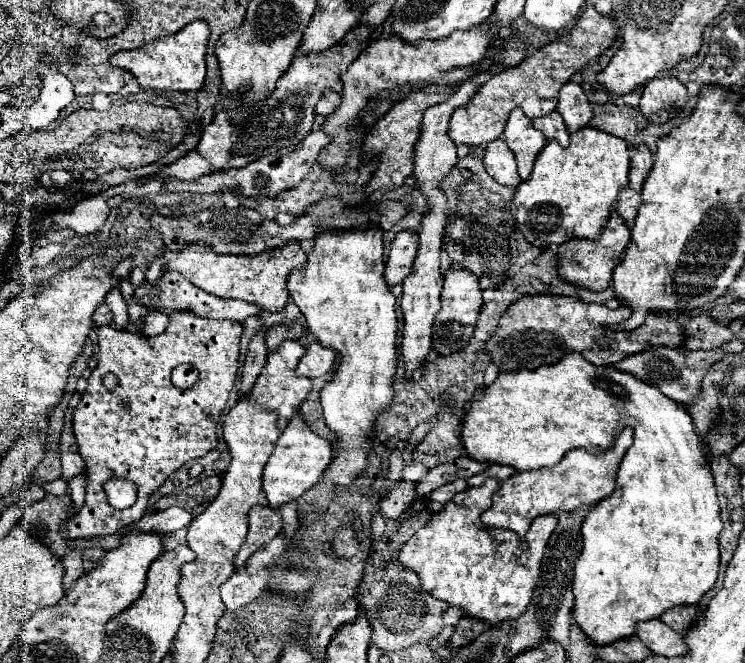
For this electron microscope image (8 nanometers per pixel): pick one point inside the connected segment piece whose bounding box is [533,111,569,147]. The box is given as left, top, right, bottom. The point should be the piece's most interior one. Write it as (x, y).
(552, 126)

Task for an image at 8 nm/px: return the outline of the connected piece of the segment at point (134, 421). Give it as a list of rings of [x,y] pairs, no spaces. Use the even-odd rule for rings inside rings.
[[[189,311],[171,313],[165,333],[157,337],[143,337],[113,327],[97,329],[101,349],[99,363],[91,371],[91,377],[87,379],[87,389],[83,391],[83,399],[73,411],[73,433],[79,443],[79,453],[85,461],[85,505],[73,519],[67,521],[67,533],[71,539],[113,535],[127,525],[139,521],[145,515],[145,505],[149,497],[167,481],[171,473],[175,473],[187,461],[199,459],[217,447],[215,429],[225,409],[229,391],[235,385],[241,333],[243,325],[237,321],[207,319]],[[181,363],[189,363],[199,371],[199,379],[189,389],[179,389],[171,383],[171,371]],[[107,373],[115,373],[119,379],[119,385],[113,391],[107,391],[103,387],[101,379]],[[111,477],[125,477],[137,485],[137,501],[131,507],[119,511],[107,503],[103,485]]]

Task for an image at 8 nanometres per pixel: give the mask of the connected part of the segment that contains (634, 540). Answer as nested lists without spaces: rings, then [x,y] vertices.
[[[573,353],[535,371],[517,369],[499,373],[499,377],[483,389],[483,395],[471,401],[471,407],[461,419],[459,433],[471,459],[509,465],[517,471],[533,471],[553,467],[571,449],[581,447],[591,453],[601,453],[611,447],[625,425],[635,429],[635,441],[619,467],[613,495],[599,501],[581,527],[583,553],[575,565],[573,579],[575,623],[599,645],[633,637],[639,621],[657,619],[671,607],[697,605],[715,585],[719,573],[717,537],[723,529],[723,521],[719,517],[713,475],[705,455],[701,455],[701,443],[689,413],[683,405],[635,375],[613,367],[597,367]]]

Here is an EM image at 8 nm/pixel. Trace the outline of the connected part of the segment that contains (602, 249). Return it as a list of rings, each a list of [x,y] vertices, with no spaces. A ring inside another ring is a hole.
[[[613,209],[607,221],[607,227],[603,229],[603,235],[599,241],[589,241],[589,239],[571,239],[565,245],[559,247],[559,275],[575,285],[587,287],[591,291],[605,291],[611,283],[611,275],[617,265],[621,263],[625,249],[629,245],[631,231],[627,223],[621,219],[621,215]]]

